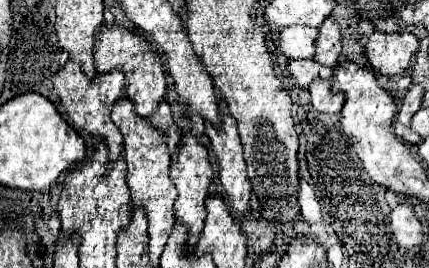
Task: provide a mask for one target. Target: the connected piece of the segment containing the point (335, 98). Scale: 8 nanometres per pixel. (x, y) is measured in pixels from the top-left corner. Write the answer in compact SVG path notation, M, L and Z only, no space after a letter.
M315 78L309 86L309 94L311 94L311 104L317 112L323 112L323 114L335 114L343 108L343 102L345 102L345 96L343 94L333 94L331 90L331 82L329 80L321 80L321 78Z

